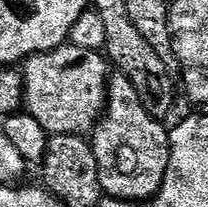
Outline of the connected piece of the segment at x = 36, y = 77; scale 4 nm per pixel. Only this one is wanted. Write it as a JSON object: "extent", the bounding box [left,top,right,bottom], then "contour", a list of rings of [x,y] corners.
{"extent":[21,43,109,135],"contour":[[[64,43],[27,58],[22,62],[21,72],[26,112],[37,119],[49,135],[90,134],[107,106],[109,62],[100,50]]]}

